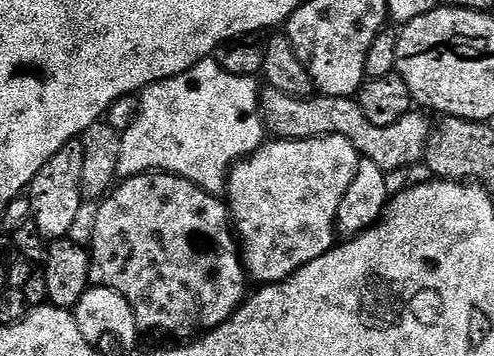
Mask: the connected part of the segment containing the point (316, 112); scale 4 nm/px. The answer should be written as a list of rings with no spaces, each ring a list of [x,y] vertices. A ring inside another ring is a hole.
[[[268,88],[260,91],[261,119],[265,121],[266,131],[274,139],[290,142],[291,140],[307,140],[308,138],[326,138],[327,136],[343,136],[357,149],[361,158],[379,164],[386,172],[405,170],[422,161],[425,156],[425,145],[429,142],[431,125],[421,112],[404,114],[398,122],[390,126],[376,126],[363,116],[361,106],[353,98],[292,98],[278,90]]]

